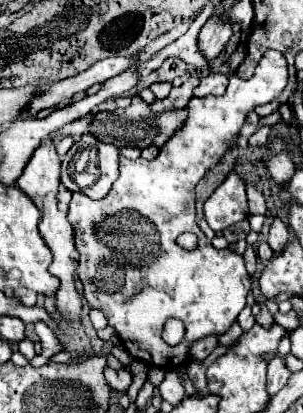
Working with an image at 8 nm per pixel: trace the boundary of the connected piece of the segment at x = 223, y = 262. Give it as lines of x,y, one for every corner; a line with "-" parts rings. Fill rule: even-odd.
267,51
267,53
261,57
261,61
259,61
259,65
257,65
257,69
255,69
255,75
253,75
251,79
243,81
243,79
239,79
235,73
231,73
231,77
229,77
229,87
227,87
227,91
225,91
221,97
203,97
203,99
193,97
193,99
189,101
189,105
187,105
187,109
189,109
189,119
187,119
185,125
161,147
161,153
157,155
157,159
145,161
143,157
139,157
139,159
131,161
131,159
121,157
121,159
119,159
119,179
113,183
113,189
109,191
109,195
107,195
105,199
101,199
101,201
91,201
91,199
85,197
83,193
73,193
73,199
71,199
71,203
69,203
69,215
67,215
67,217
69,217
69,223
73,225
73,231
75,231
75,247
77,247
79,255
81,255
81,257
79,257
77,275
79,275
79,281
83,283
83,295
85,295
85,299
89,301
89,305
91,305
93,309
99,309
99,311
103,311
103,313
107,315
109,325
111,325
111,327
117,331
117,335
121,337
123,347
125,347
131,355
135,355
135,359
147,363
149,367
165,367
165,365
167,365
167,369
175,369
175,367
179,367
179,365
185,365
185,363
189,361
189,349
191,349
191,345
193,345
197,339
207,337
207,335
213,335
213,333
215,333
215,335
223,335
223,333
237,321
237,315
239,315
239,313
243,311
243,307
245,307
245,297
247,297
247,293
249,293
249,289
251,289
251,279
249,279
249,273
245,271
243,257
237,255
237,253
231,251
231,249
221,249
221,251
217,251
217,249
211,245
211,241
201,233
201,229
199,229
199,225
197,225
197,221
195,221
195,183
199,183
199,181
203,179
203,175
223,157
223,153
225,153
231,145
235,145
237,133
239,133
239,129
245,125
247,113
253,111
259,103
269,103
269,101
273,101
273,99
285,89
285,85
287,85
287,61
285,61
285,57
281,57
281,53
277,53
277,51
-
185,231
195,233
195,235
199,237
199,247
197,247
195,251
185,251
185,249
181,249
181,247
175,243
175,241
177,241
177,235
181,235
181,233
185,233
-
169,317
181,319
181,321
185,323
185,329
187,329
183,341
181,341
179,345
175,345
175,347
167,345
167,343
161,339
163,325
165,325
165,321
167,321

